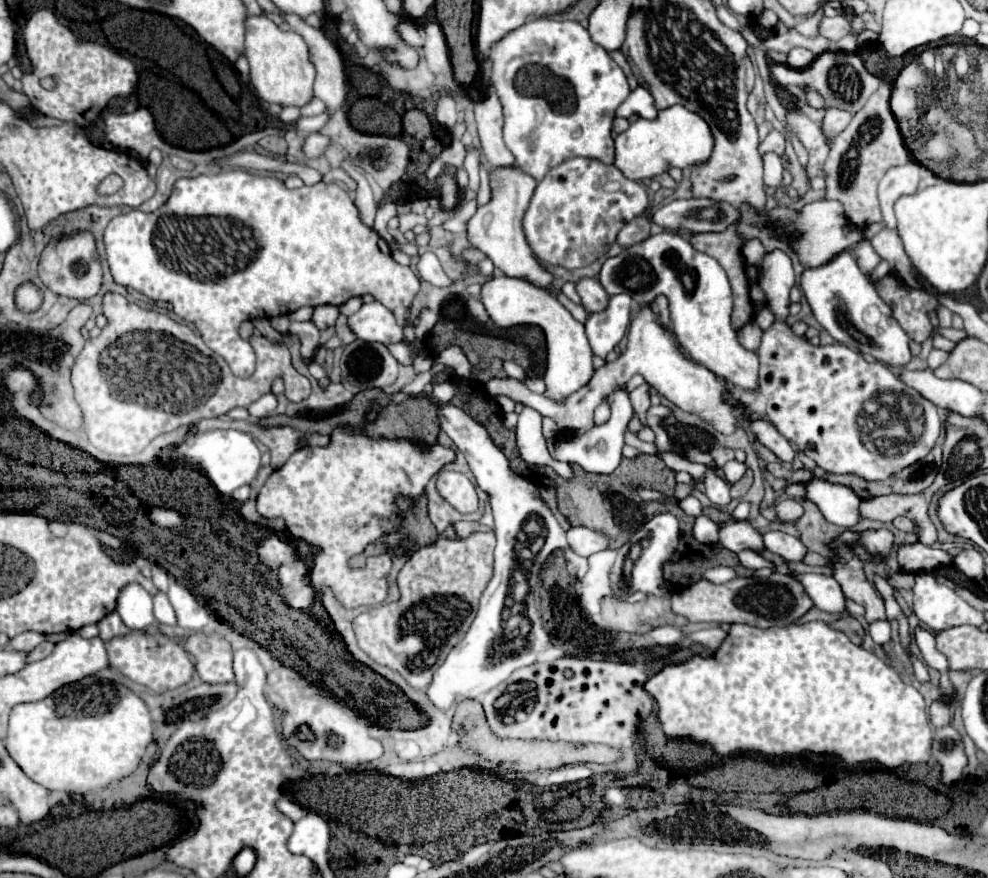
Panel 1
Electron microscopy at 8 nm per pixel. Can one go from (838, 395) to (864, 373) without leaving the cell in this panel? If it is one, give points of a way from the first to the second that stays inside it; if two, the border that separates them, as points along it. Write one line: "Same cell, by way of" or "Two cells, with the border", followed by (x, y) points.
Same cell, by way of (867, 392), (871, 377)

